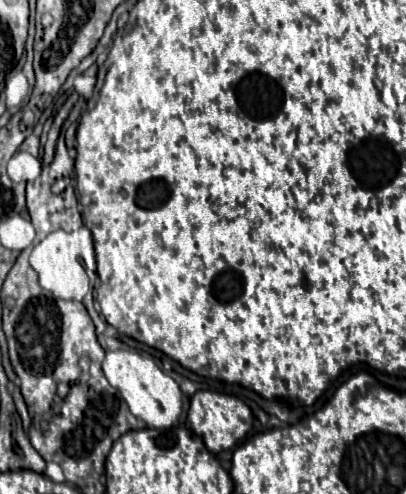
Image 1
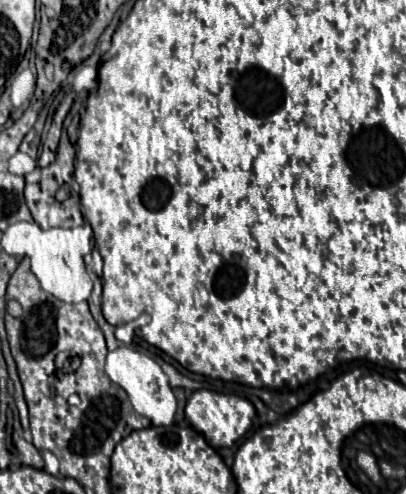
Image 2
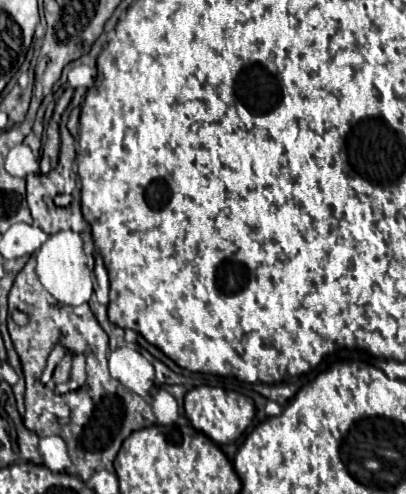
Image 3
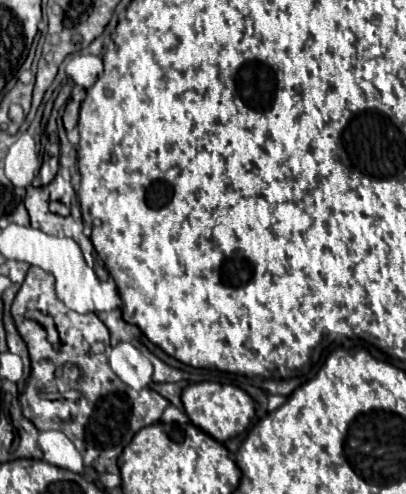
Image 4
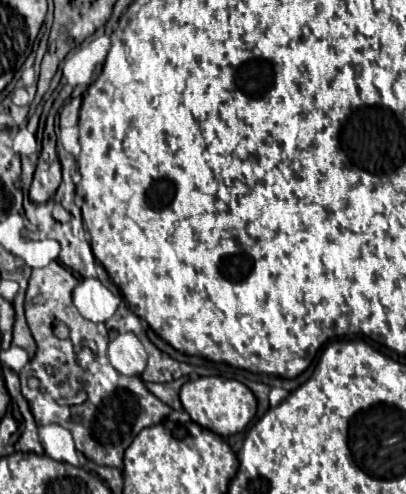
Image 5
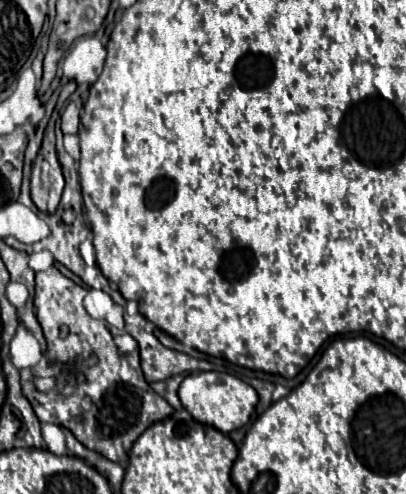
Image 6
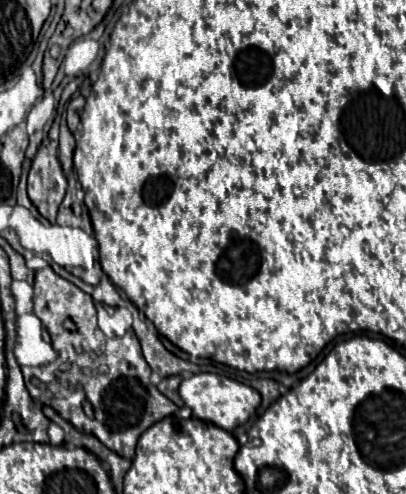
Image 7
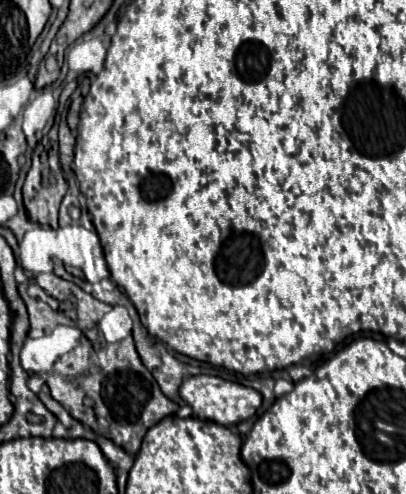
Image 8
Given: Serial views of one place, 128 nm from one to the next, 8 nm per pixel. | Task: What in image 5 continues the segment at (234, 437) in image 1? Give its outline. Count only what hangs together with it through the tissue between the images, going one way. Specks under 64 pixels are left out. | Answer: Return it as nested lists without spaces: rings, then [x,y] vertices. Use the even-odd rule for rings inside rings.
[[[200,376],[196,380],[188,380],[180,390],[180,400],[182,400],[184,410],[190,414],[190,418],[196,424],[224,438],[244,430],[246,424],[256,414],[256,398],[252,390],[238,380],[220,378],[220,376]]]

